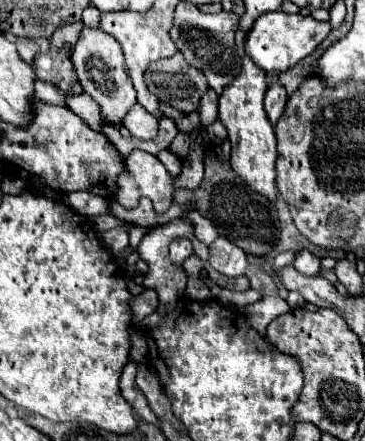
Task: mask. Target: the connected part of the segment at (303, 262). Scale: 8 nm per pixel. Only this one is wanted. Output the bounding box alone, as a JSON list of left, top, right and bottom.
[292,251,320,277]

